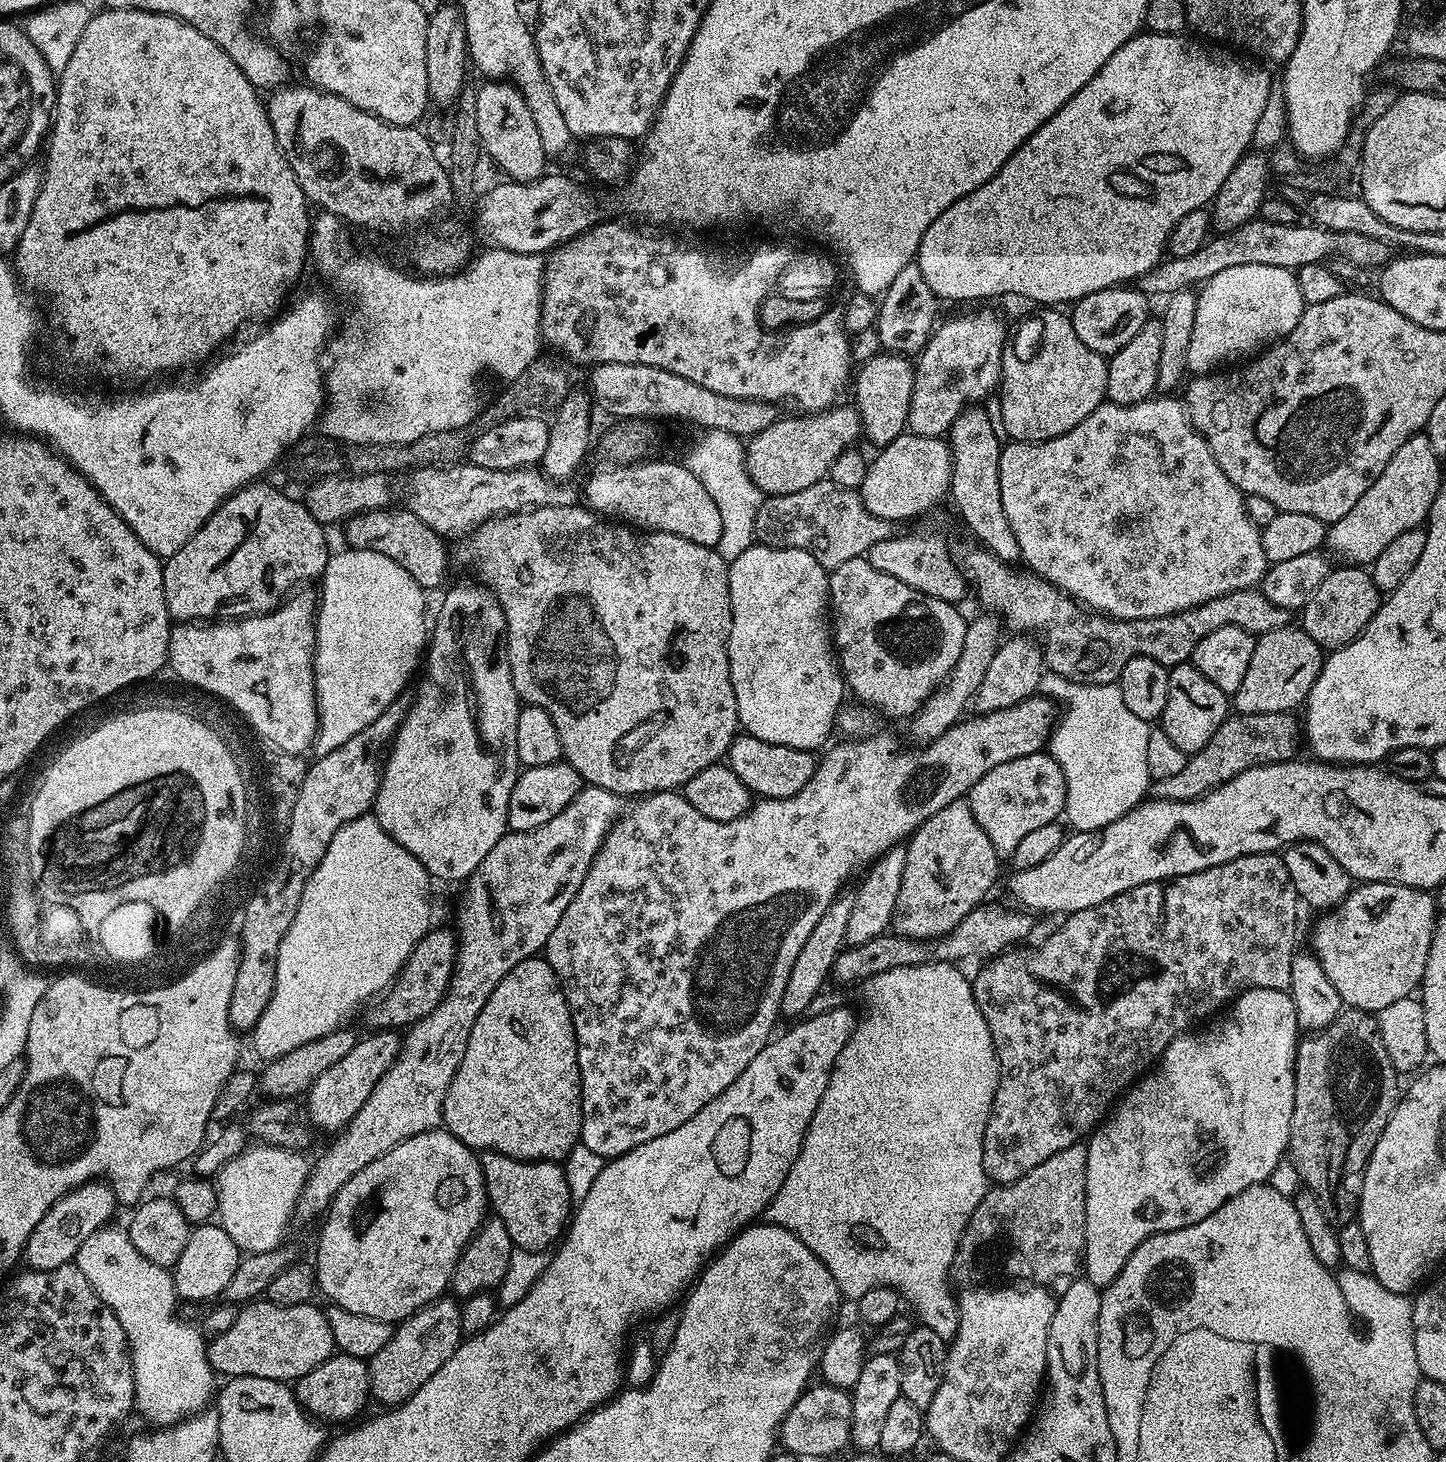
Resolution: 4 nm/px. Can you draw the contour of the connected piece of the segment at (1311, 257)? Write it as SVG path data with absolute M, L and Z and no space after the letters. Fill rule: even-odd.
M1257 218L1230 232L1217 233L1194 254L1184 257L1172 256L1161 261L1140 277L1136 286L1150 298L1166 298L1178 290L1197 287L1232 266L1265 264L1295 271L1302 266L1323 263L1336 253L1339 257L1367 270L1373 269L1372 266L1383 267L1392 258L1392 248L1388 244L1357 232L1334 232L1306 222L1279 225Z

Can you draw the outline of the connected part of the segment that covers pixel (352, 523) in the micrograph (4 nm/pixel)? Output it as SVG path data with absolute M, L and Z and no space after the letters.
M407 508L401 510L381 509L363 512L352 517L343 527L345 543L352 548L372 549L385 554L397 562L425 590L438 587L448 570L448 552L445 539L430 530L428 526Z

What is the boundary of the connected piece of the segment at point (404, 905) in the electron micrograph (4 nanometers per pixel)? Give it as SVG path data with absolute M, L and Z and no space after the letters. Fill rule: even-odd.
M375 815L359 816L334 834L334 842L330 842L322 862L306 882L298 914L294 914L294 922L290 922L290 930L278 946L272 997L250 1032L261 1061L277 1060L290 1050L298 1050L298 1046L306 1046L306 1042L314 1042L314 1038L335 1032L351 1012L363 1009L391 985L414 946L433 927L428 883L430 877L422 862L410 850L398 846L382 830Z

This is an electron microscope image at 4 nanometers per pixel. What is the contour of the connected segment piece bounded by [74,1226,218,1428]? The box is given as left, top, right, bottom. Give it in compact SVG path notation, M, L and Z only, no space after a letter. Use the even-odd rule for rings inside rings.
M112 1227L86 1238L74 1263L86 1274L86 1282L90 1282L94 1294L114 1310L124 1327L132 1358L135 1411L140 1411L152 1423L149 1425L166 1428L209 1407L214 1396L212 1383L218 1376L208 1361L201 1329L191 1328L176 1317L178 1297L171 1271L142 1258L142 1254L134 1250L127 1231L120 1229L119 1232Z

